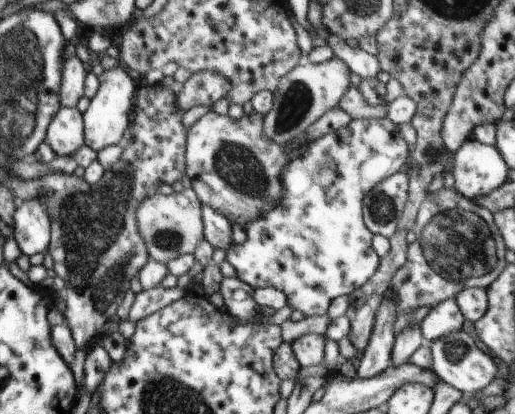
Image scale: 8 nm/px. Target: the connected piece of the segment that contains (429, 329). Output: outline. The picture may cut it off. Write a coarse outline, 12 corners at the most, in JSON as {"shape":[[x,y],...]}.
{"shape":[[455,299],[432,308],[420,329],[430,344],[461,331]]}

